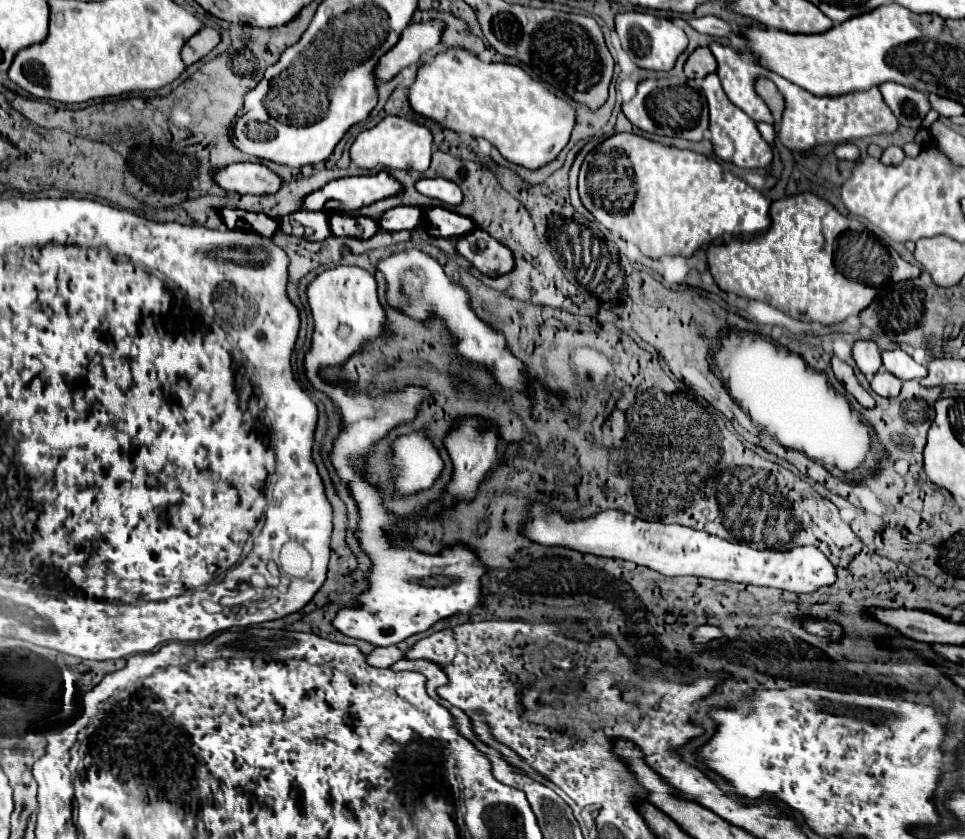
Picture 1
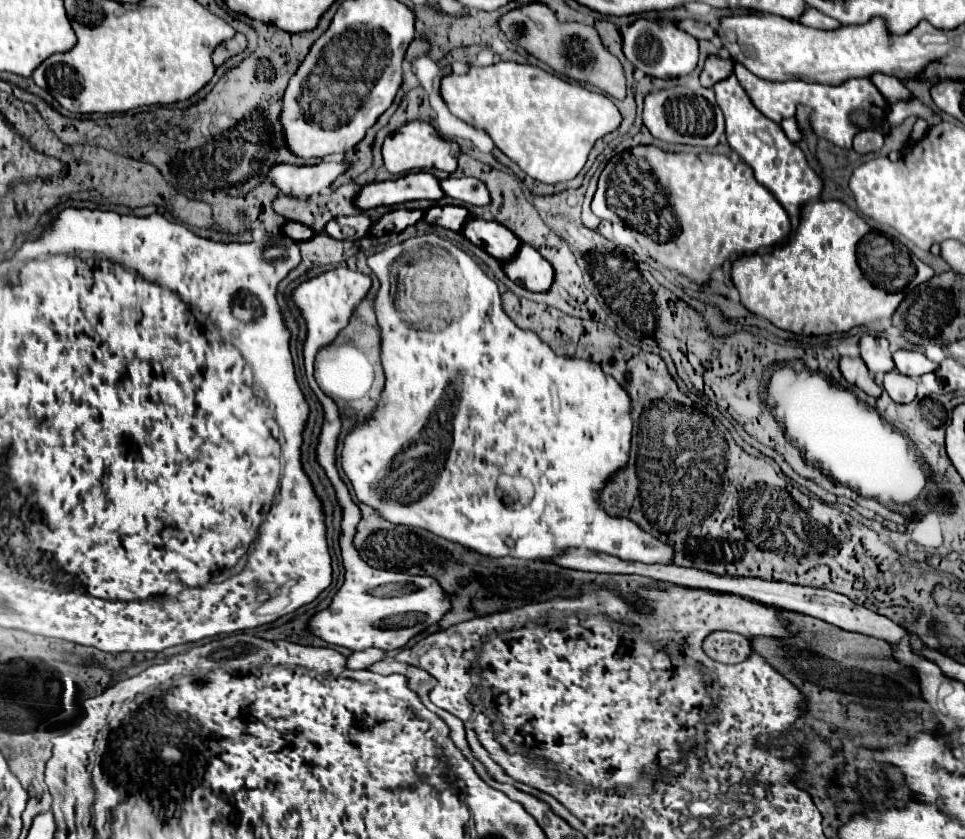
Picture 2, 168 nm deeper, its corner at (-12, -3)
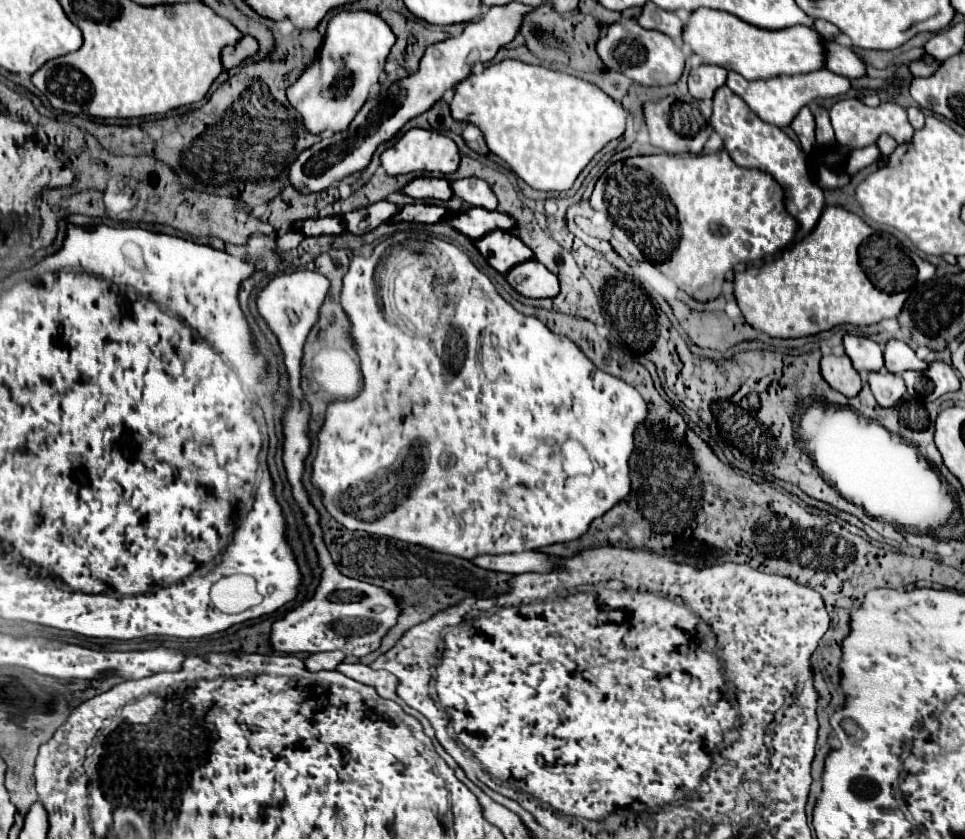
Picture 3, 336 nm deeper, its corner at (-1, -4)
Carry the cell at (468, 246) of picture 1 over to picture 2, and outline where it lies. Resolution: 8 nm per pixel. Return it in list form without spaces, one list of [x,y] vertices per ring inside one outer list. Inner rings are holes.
[[[520,244],[520,252],[512,256],[512,262],[502,262],[502,270],[512,282],[532,292],[546,292],[554,276],[550,262],[528,244]]]

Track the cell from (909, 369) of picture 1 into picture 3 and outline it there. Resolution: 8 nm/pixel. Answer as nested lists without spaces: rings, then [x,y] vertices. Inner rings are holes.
[[[891,339],[885,345],[885,369],[889,373],[903,373],[907,369],[925,371],[927,363],[921,361],[907,343],[903,343],[899,339]]]

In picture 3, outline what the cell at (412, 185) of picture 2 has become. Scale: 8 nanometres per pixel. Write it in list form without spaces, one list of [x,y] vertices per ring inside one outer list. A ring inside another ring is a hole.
[[[419,177],[413,179],[403,191],[413,199],[441,199],[449,201],[453,197],[453,189],[449,189],[447,179],[435,179],[435,177]]]

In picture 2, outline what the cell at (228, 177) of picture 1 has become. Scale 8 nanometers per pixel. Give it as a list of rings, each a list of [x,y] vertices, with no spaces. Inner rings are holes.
[[[324,158],[316,166],[274,164],[274,168],[268,170],[266,180],[272,182],[282,194],[308,198],[328,188],[344,170],[346,166],[332,158]]]

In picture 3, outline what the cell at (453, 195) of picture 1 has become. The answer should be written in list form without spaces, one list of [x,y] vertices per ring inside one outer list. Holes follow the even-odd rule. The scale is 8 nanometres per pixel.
[[[477,177],[457,179],[457,181],[451,181],[451,187],[457,197],[471,203],[473,207],[483,207],[489,211],[497,209],[497,197],[489,189],[489,183],[483,179],[477,179]]]

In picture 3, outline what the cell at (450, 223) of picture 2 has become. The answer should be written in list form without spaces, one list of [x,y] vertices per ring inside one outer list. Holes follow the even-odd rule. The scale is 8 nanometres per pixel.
[[[471,207],[467,213],[453,213],[449,217],[449,223],[471,239],[479,239],[485,233],[491,233],[493,229],[505,229],[505,231],[515,229],[513,217],[499,211],[487,211],[481,207]]]

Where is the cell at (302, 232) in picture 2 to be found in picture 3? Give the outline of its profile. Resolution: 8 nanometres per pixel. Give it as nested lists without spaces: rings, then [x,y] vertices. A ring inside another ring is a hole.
[[[313,217],[313,219],[305,219],[299,227],[307,237],[315,237],[315,235],[341,235],[345,231],[345,223],[341,221],[341,217]]]

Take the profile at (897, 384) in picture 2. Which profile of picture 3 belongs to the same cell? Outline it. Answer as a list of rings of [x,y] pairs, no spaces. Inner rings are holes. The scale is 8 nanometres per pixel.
[[[889,371],[869,373],[869,387],[881,407],[893,407],[901,395],[905,393],[905,383],[901,375],[893,375]]]

